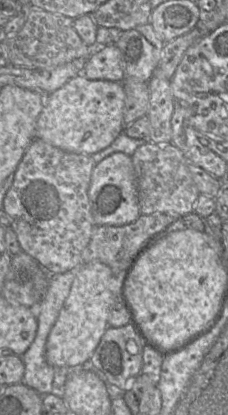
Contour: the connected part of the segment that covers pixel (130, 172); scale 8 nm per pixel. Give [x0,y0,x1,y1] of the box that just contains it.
[88,152,141,226]

